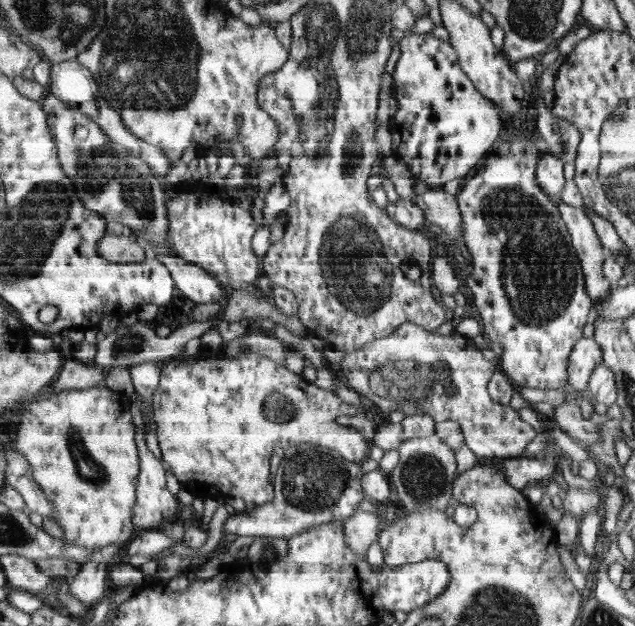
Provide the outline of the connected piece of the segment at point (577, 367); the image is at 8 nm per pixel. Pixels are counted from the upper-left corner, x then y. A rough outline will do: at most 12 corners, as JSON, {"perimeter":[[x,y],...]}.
{"perimeter":[[593,337],[574,344],[567,362],[567,384],[586,389],[602,362]]}

